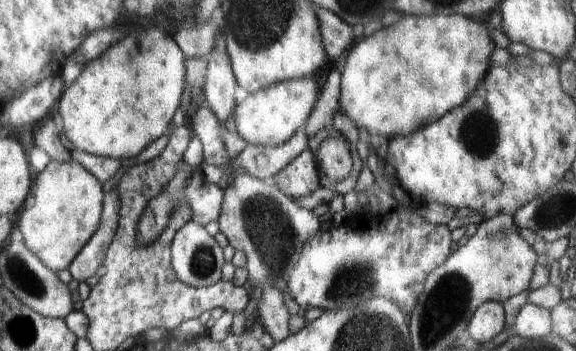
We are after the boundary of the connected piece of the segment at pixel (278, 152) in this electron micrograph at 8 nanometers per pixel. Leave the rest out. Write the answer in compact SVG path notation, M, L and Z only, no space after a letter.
M305 125L282 145L275 148L247 144L243 152L231 160L231 164L245 168L251 176L266 180L279 174L287 164L291 164L302 150L308 148Z

